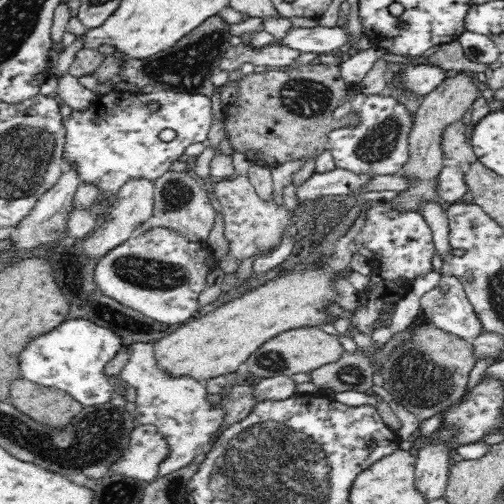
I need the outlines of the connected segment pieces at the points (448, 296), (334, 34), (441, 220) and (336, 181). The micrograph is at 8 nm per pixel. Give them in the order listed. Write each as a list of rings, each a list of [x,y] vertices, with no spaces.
[[[442,276],[438,286],[420,298],[421,314],[436,328],[469,341],[482,332],[482,321],[474,313],[461,282]]]
[[[346,27],[328,28],[290,28],[284,37],[274,39],[272,43],[289,46],[300,52],[328,52],[340,50],[345,42],[351,43],[352,38]]]
[[[426,201],[419,210],[430,229],[432,230],[435,252],[441,261],[447,260],[447,254],[451,254],[451,243],[449,238],[448,215],[442,209],[439,202]]]
[[[336,168],[334,170],[331,170],[329,172],[325,173],[314,173],[311,175],[307,180],[305,180],[301,185],[298,185],[295,188],[294,194],[296,196],[297,202],[306,202],[306,200],[314,200],[314,198],[320,198],[320,196],[342,196],[346,195],[349,190],[355,189],[356,187],[361,187],[365,182],[368,182],[374,175],[378,174],[372,174],[372,176],[356,176],[355,174],[352,174],[351,172],[348,172],[347,170],[340,170],[339,168]]]

